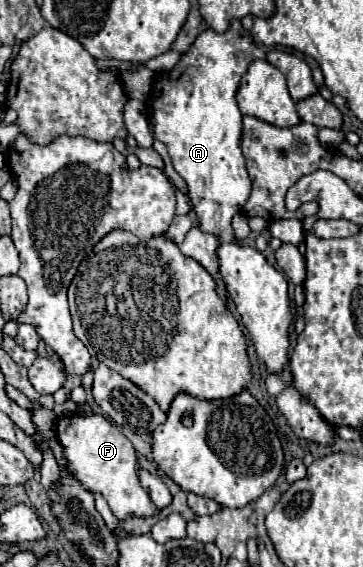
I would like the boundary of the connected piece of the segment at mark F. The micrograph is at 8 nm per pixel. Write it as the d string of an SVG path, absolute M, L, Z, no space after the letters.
M72 416L64 426L56 430L56 438L64 446L68 454L68 462L72 462L72 470L76 470L76 478L88 486L88 490L102 494L112 510L112 514L120 520L128 520L134 516L150 518L156 514L156 506L144 492L136 472L136 454L130 440L104 416Z

